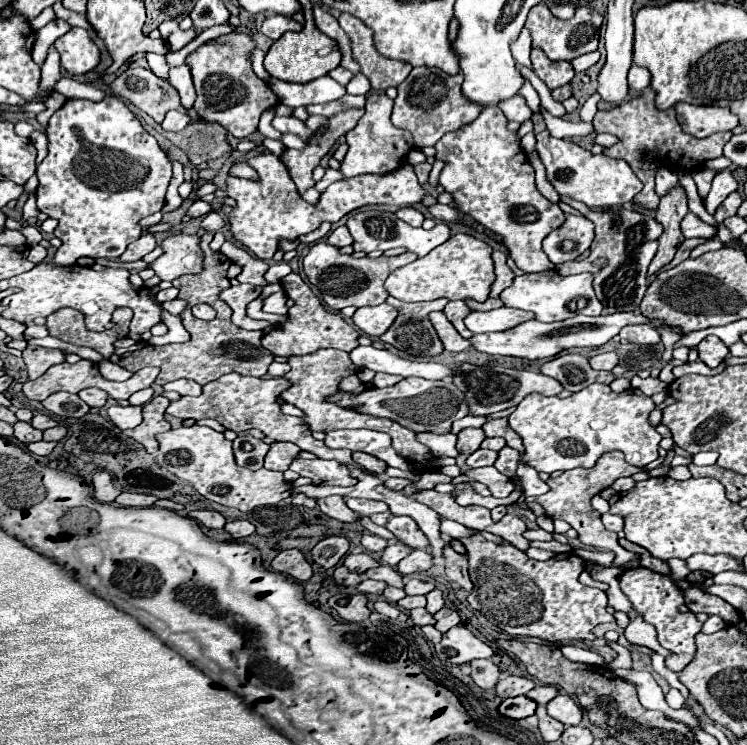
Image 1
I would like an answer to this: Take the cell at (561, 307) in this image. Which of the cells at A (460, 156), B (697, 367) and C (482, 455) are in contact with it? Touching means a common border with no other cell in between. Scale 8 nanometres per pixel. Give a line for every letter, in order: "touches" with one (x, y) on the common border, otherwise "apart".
A: touches (540, 272)
B: apart
C: apart

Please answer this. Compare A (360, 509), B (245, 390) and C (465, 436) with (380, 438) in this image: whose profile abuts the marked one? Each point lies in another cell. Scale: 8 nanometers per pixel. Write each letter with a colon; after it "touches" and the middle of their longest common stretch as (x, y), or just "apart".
A: apart
B: touches (335, 447)
C: apart

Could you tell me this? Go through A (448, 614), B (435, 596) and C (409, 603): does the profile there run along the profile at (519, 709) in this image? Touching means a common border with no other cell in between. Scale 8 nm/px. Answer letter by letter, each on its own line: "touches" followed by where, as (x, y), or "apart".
A: apart
B: apart
C: apart

